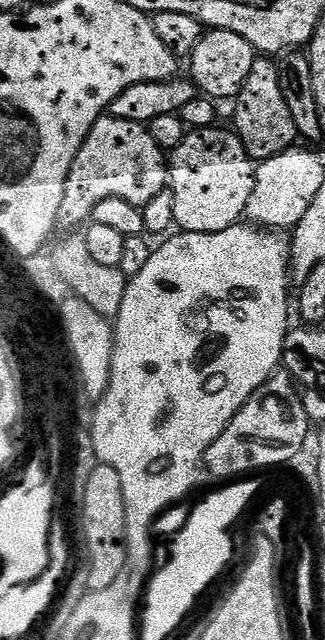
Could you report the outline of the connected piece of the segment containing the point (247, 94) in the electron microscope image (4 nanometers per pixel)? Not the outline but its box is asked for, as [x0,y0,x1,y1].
[232,57,298,159]

